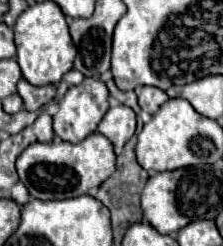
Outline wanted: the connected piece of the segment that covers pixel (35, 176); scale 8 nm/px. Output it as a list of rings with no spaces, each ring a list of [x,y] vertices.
[[[100,133],[88,135],[80,143],[32,143],[16,159],[16,171],[26,185],[30,197],[40,201],[70,199],[86,195],[92,187],[106,181],[116,169],[116,155],[112,143]]]

